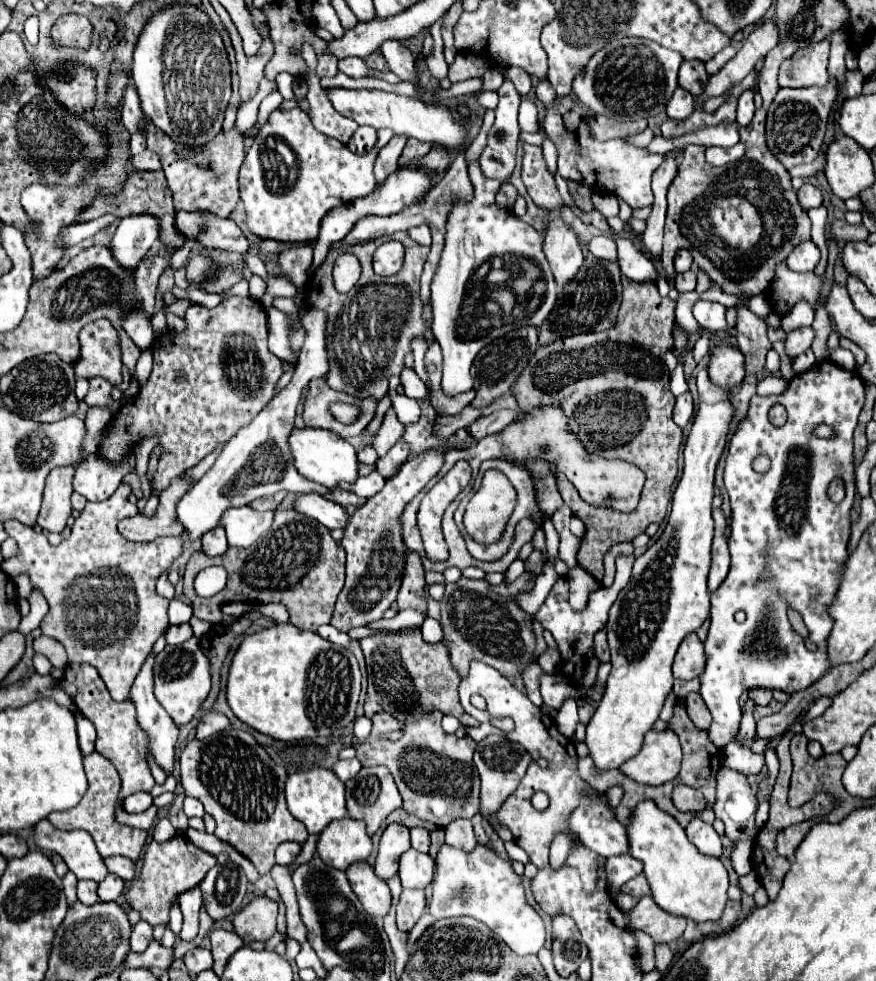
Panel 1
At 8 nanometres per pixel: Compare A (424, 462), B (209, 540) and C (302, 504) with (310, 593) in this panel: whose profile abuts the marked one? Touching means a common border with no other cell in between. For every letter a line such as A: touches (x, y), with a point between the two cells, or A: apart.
A: touches (344, 580)
B: touches (214, 556)
C: touches (311, 519)

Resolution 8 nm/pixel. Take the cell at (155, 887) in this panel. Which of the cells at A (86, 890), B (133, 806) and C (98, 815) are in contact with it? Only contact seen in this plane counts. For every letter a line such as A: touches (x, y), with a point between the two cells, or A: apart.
A: apart
B: apart
C: touches (144, 848)

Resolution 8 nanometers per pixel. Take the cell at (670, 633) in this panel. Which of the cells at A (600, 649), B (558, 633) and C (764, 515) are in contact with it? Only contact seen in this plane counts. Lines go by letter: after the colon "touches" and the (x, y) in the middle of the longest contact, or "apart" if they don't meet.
A: touches (608, 644)
B: touches (620, 590)
C: touches (710, 605)

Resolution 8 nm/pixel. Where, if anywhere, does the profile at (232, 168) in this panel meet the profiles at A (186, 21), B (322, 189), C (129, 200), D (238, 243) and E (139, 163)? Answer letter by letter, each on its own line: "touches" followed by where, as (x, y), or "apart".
A: touches (179, 140)
B: touches (238, 172)
C: touches (168, 189)
D: touches (204, 211)
E: touches (157, 156)

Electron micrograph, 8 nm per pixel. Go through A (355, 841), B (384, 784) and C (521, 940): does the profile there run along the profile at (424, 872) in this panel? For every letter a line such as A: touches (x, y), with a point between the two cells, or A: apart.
A: apart
B: apart
C: touches (434, 871)

